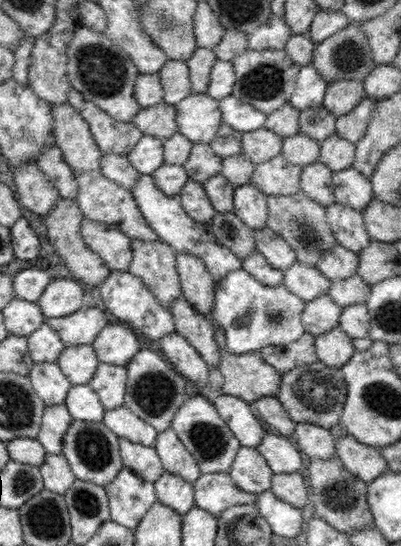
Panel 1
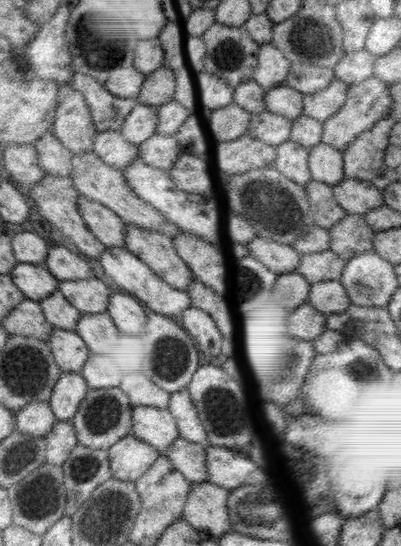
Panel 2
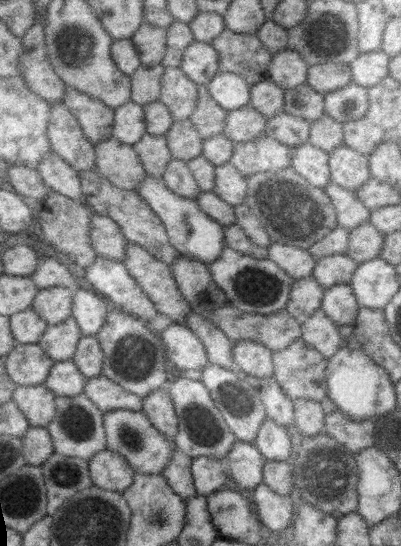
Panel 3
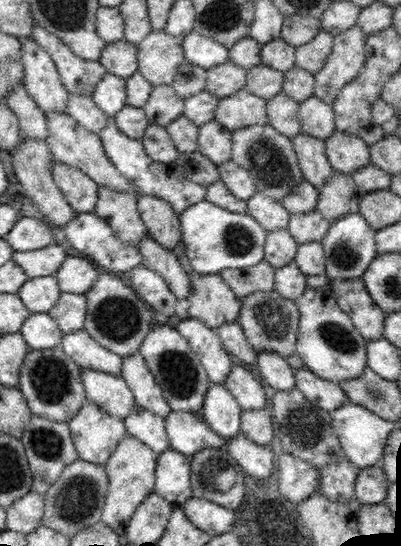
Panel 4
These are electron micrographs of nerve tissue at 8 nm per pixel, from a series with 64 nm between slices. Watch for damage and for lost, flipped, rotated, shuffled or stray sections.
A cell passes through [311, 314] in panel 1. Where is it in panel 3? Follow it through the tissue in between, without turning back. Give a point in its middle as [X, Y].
[307, 297]

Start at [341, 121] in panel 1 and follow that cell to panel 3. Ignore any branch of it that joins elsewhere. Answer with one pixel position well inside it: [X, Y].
[352, 102]

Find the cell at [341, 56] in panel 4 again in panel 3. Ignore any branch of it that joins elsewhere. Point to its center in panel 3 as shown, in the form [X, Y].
[395, 106]

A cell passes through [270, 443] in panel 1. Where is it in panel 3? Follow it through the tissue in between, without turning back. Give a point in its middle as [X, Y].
[273, 440]

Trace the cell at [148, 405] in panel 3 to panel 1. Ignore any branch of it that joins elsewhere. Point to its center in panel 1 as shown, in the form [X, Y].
[172, 453]

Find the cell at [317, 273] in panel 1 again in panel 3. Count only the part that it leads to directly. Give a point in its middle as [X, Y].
[297, 262]

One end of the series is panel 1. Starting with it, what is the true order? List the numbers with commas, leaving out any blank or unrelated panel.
1, 4, 2, 3

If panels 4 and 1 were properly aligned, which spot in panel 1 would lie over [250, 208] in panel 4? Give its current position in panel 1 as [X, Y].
[286, 281]

